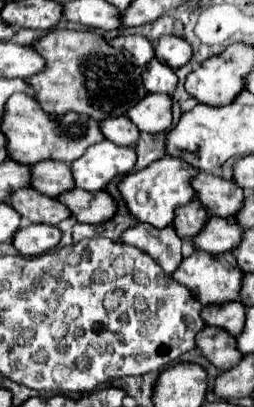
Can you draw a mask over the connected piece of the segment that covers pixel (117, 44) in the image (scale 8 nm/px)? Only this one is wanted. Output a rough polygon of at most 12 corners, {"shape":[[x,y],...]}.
{"shape":[[144,36],[110,40],[116,50],[130,54],[134,66],[154,60],[154,46]]}

